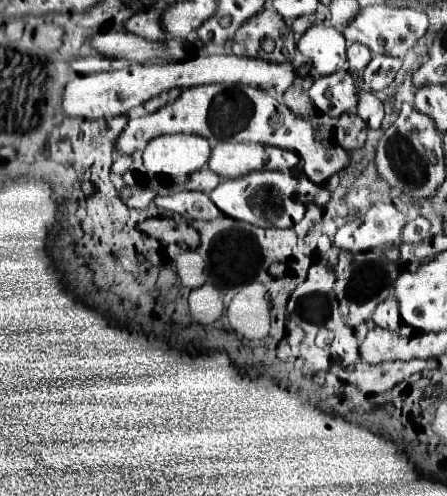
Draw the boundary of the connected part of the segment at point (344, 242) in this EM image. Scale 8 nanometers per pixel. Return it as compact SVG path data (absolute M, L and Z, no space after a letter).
M378 202L370 206L370 210L362 216L362 224L358 230L344 230L339 228L334 236L334 244L342 250L352 252L366 252L376 248L392 246L394 242L400 242L402 228L406 226L408 218L406 214L398 212L394 204Z

